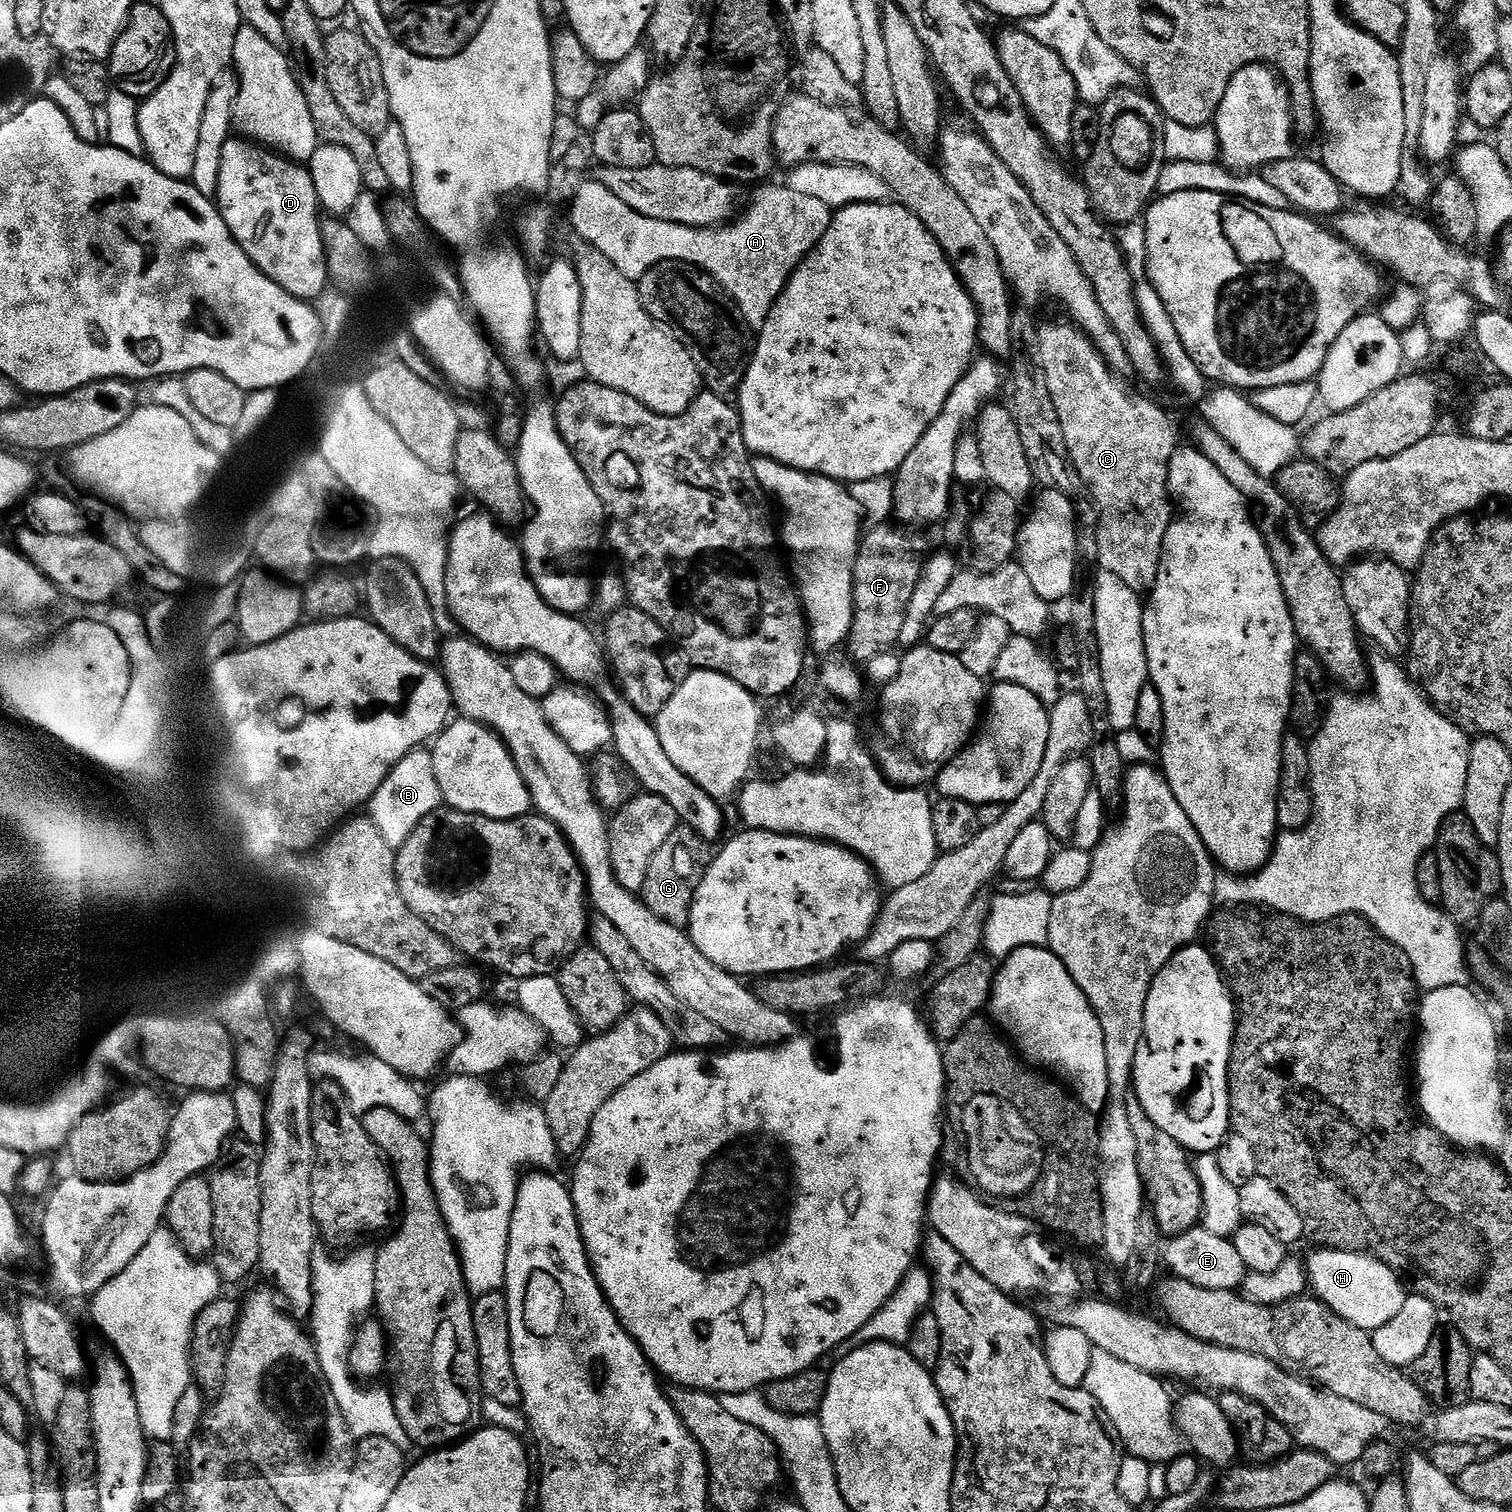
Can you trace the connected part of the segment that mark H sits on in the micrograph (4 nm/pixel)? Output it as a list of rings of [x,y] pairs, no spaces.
[[[1316,1250],[1316,1253],[1306,1260],[1306,1267],[1311,1291],[1316,1291],[1313,1292],[1315,1299],[1334,1310],[1334,1314],[1338,1314],[1346,1322],[1369,1334],[1386,1326],[1392,1318],[1398,1318],[1404,1306],[1405,1281],[1393,1268],[1378,1262],[1372,1256],[1365,1256],[1363,1252]]]

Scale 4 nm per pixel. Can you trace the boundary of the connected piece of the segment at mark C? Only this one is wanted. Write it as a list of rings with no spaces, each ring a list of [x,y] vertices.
[[[1075,324],[1039,325],[1041,332],[1042,357],[1046,369],[1047,385],[1058,412],[1063,437],[1069,458],[1078,470],[1078,474],[1087,484],[1090,496],[1096,499],[1096,519],[1099,567],[1114,574],[1130,590],[1147,594],[1156,585],[1160,573],[1162,546],[1166,530],[1174,519],[1174,500],[1170,495],[1170,458],[1178,451],[1176,428],[1172,420],[1152,400],[1144,396],[1135,396],[1127,388],[1125,381],[1112,371],[1104,361],[1092,339],[1081,332]]]

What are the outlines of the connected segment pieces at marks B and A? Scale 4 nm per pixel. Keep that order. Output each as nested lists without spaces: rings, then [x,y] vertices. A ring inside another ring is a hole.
[[[417,750],[406,754],[402,762],[398,762],[385,776],[384,781],[370,801],[370,818],[382,830],[382,838],[390,842],[390,846],[399,850],[414,834],[414,830],[431,812],[441,807],[442,797],[438,778],[434,778],[434,758],[431,751]]]
[[[588,178],[572,200],[572,228],[583,243],[601,252],[634,281],[659,264],[690,264],[710,273],[739,306],[749,328],[759,330],[796,267],[822,242],[834,215],[819,198],[798,194],[787,186],[764,187],[768,186],[755,189],[756,197],[748,209],[731,222],[719,228],[691,228],[646,218],[638,210],[630,210],[622,198],[614,198],[596,179]]]

